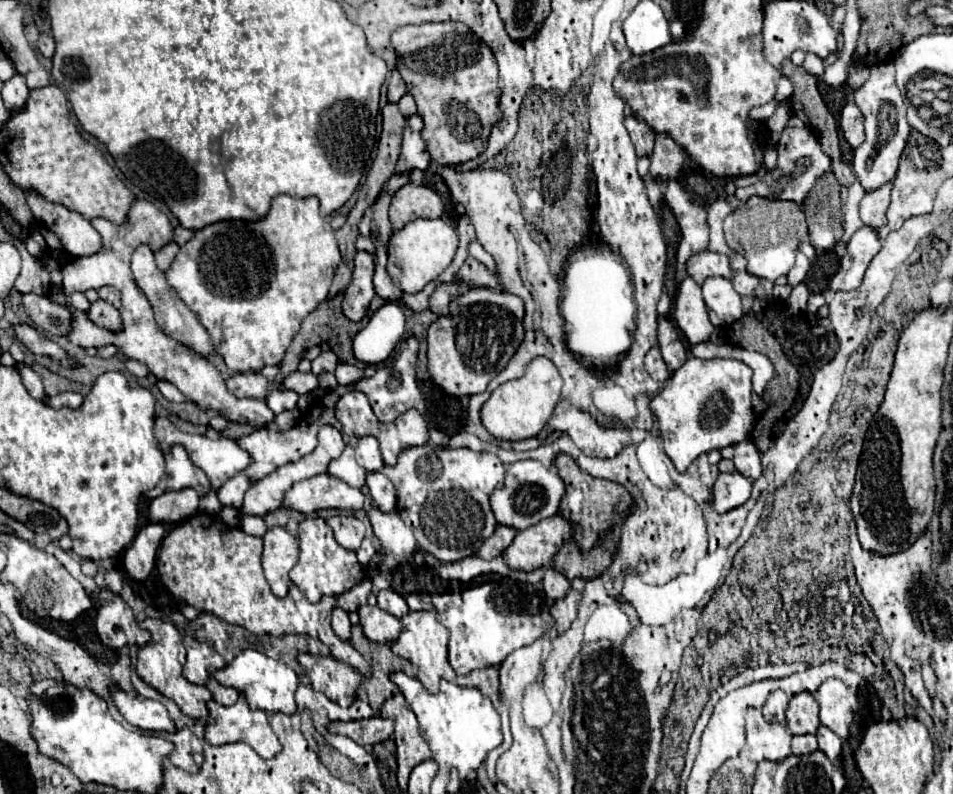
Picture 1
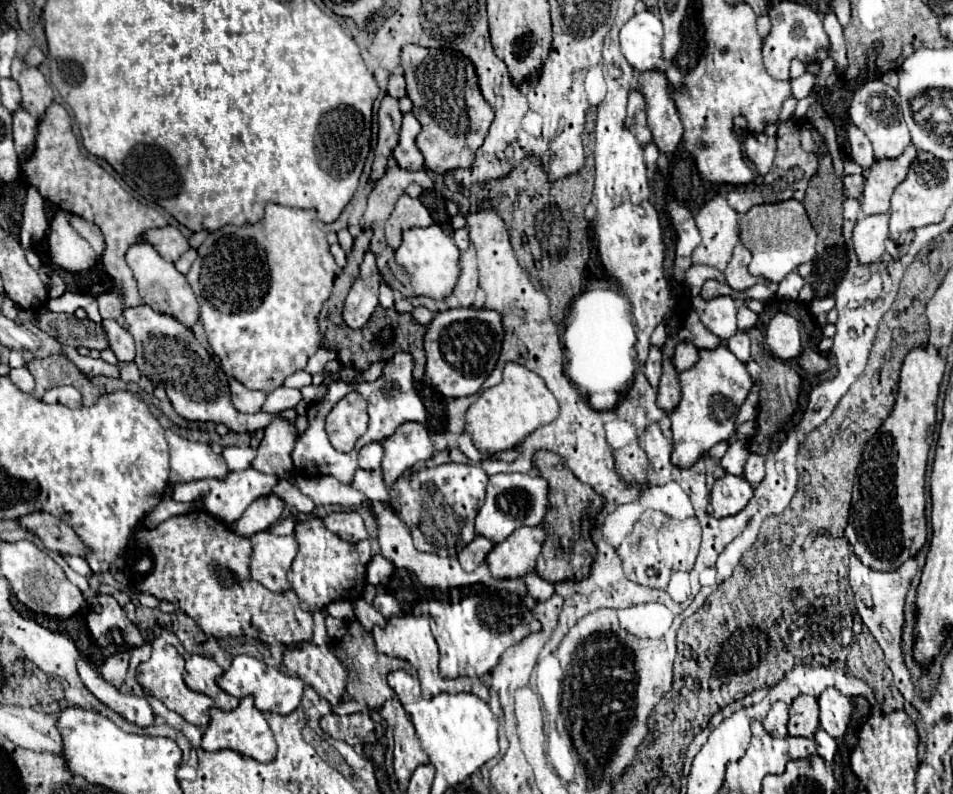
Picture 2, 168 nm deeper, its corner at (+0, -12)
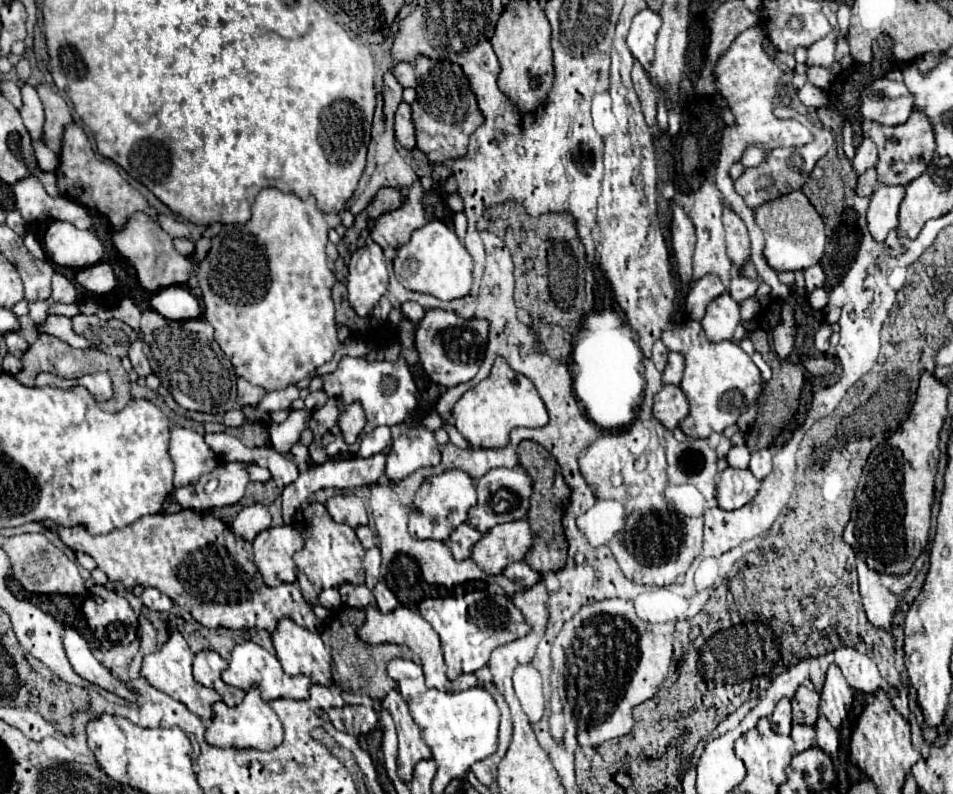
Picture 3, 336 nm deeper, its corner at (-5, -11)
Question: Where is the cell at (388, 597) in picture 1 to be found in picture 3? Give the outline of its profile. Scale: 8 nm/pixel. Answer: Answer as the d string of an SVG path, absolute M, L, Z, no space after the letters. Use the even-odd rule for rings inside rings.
M378 580L378 584L374 586L372 592L374 592L374 596L376 596L378 610L382 610L382 612L390 612L390 610L394 610L394 608L398 606L396 596L388 590L388 586L386 586L382 580Z

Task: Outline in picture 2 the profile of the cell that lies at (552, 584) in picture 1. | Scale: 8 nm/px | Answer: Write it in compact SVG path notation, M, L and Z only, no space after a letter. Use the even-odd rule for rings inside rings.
M537 573L525 575L523 581L527 583L529 595L531 595L533 599L537 599L537 601L547 601L547 599L551 599L551 597L555 595L555 587L553 587L549 581L541 579Z

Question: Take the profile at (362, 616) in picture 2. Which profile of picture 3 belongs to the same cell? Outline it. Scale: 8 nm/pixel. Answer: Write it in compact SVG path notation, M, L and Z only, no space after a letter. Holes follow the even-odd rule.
M346 582L338 588L338 592L346 606L354 606L354 608L366 608L368 604L374 606L374 594L366 586L354 586Z

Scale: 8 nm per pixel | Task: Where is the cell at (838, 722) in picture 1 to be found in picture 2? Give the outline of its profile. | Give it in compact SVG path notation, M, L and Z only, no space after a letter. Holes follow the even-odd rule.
M829 687L821 693L819 701L819 709L821 709L821 727L835 739L843 739L847 725L851 721L851 713L853 713L853 705L851 699L845 697L843 693L839 693L837 689Z

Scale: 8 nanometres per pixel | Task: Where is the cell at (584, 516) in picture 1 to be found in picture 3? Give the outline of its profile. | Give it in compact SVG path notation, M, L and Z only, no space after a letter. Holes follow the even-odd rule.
M522 440L516 448L516 454L518 454L518 464L528 472L528 476L534 482L534 490L530 496L530 508L526 514L526 520L528 520L530 530L532 530L534 544L528 550L528 554L524 556L524 562L536 572L556 572L566 562L566 540L564 540L564 532L560 528L560 518L564 514L570 488L566 486L566 482L560 474L560 466L536 442Z

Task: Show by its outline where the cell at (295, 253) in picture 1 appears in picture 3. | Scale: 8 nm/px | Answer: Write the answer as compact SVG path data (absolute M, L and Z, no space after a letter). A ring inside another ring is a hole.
M278 188L260 190L252 204L252 218L246 224L228 224L212 238L212 248L200 262L196 278L206 306L204 318L214 326L218 344L230 358L236 376L272 392L292 386L302 378L310 378L318 366L332 360L340 342L336 338L332 302L336 276L328 266L324 252L326 242L328 224L324 214L316 208L314 196L302 200L298 194Z

